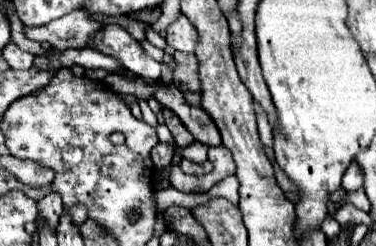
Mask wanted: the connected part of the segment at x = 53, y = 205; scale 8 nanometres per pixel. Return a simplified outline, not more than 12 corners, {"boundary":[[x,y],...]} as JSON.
{"boundary":[[49,193],[37,203],[39,219],[55,229],[63,213],[61,197]]}

